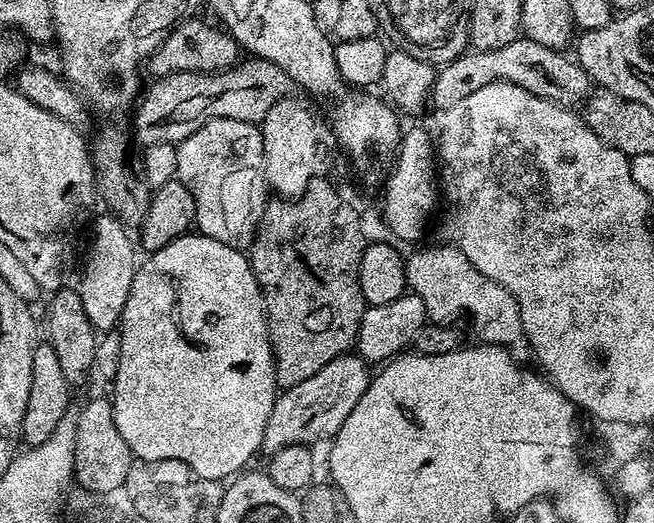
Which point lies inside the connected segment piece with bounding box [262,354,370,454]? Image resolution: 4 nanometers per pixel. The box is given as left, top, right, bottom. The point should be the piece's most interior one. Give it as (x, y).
(314, 410)

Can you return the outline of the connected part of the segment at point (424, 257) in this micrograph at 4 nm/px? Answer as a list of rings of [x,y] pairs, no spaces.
[[[448,244],[441,248],[424,248],[406,260],[408,288],[422,298],[428,320],[434,324],[451,325],[459,321],[459,316],[469,316],[479,343],[498,344],[509,350],[523,349],[526,341],[518,302],[502,285],[478,271],[460,248]]]

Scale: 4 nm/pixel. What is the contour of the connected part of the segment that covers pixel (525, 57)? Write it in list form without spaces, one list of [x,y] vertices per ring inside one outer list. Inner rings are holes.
[[[527,38],[510,42],[510,46],[498,46],[498,50],[465,51],[463,55],[449,59],[449,64],[437,71],[431,103],[436,103],[440,110],[447,110],[458,106],[462,98],[470,98],[474,90],[482,90],[482,86],[507,82],[516,84],[522,90],[548,100],[551,104],[559,104],[569,110],[575,109],[588,99],[593,91],[594,81],[571,55],[564,55],[568,54],[561,49],[542,46],[542,42]]]

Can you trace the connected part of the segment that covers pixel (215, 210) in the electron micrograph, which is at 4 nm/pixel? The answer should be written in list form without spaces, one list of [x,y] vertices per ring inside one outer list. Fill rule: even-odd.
[[[211,120],[202,126],[190,138],[186,138],[176,149],[178,166],[176,175],[194,194],[196,203],[195,227],[199,235],[209,236],[212,240],[222,242],[231,248],[248,250],[252,239],[256,237],[258,222],[262,218],[264,205],[270,199],[270,189],[264,179],[264,147],[260,129],[255,124],[237,120]]]

